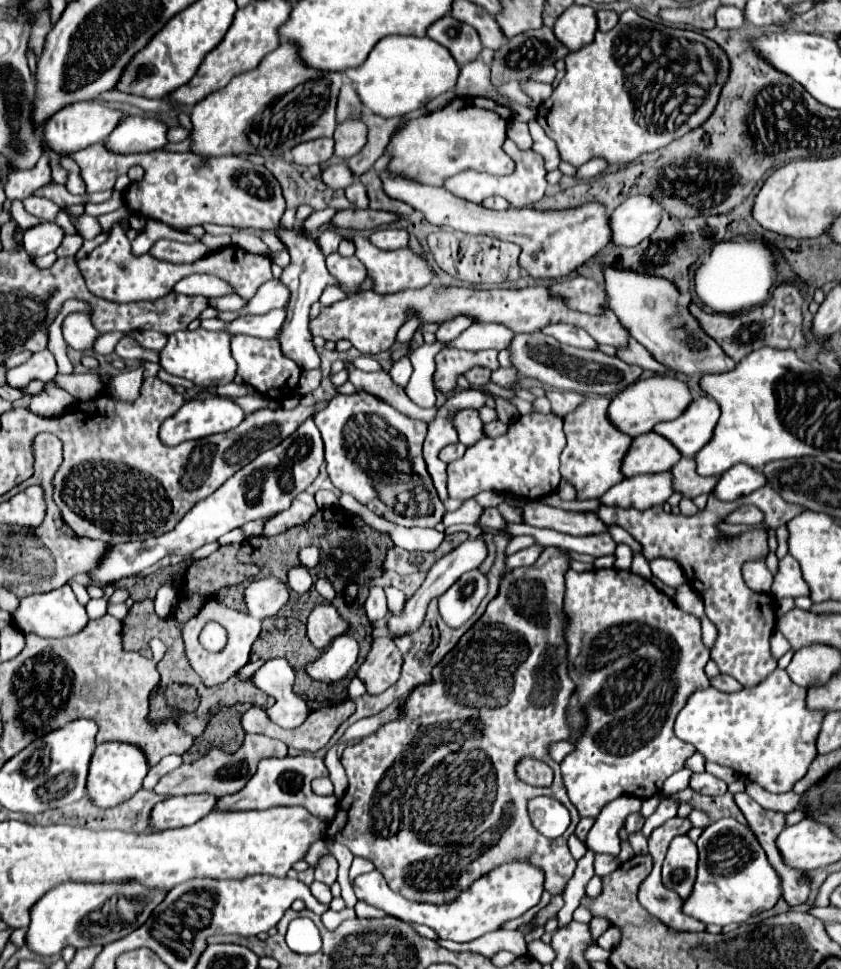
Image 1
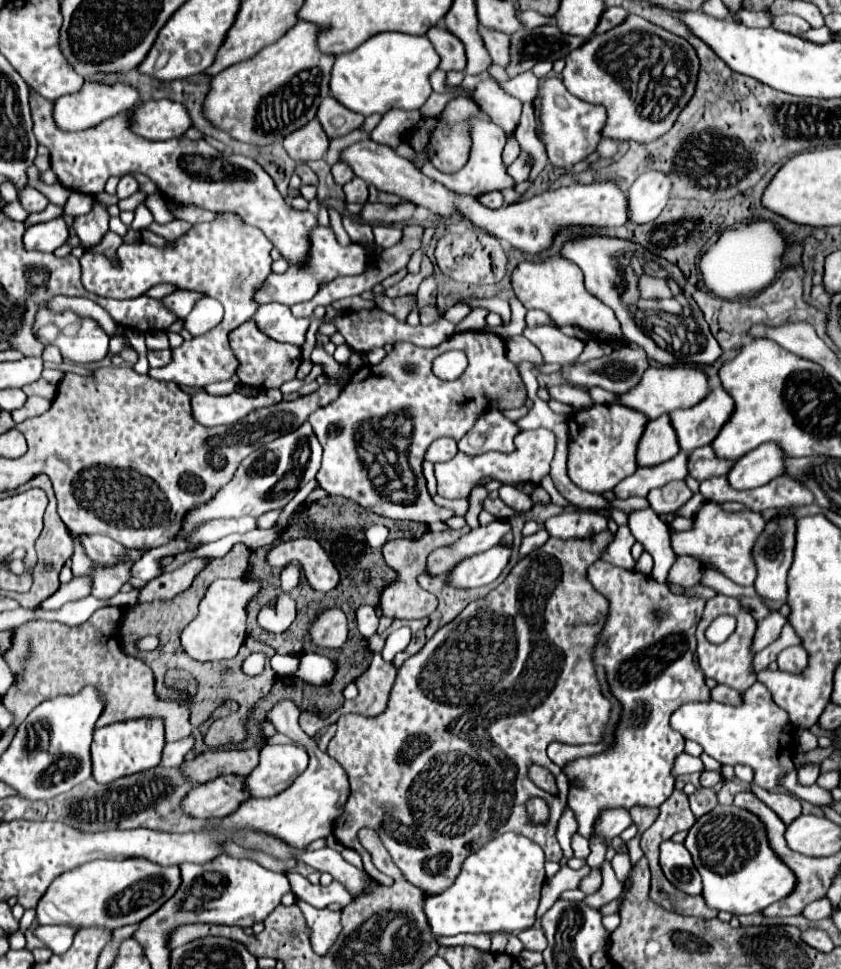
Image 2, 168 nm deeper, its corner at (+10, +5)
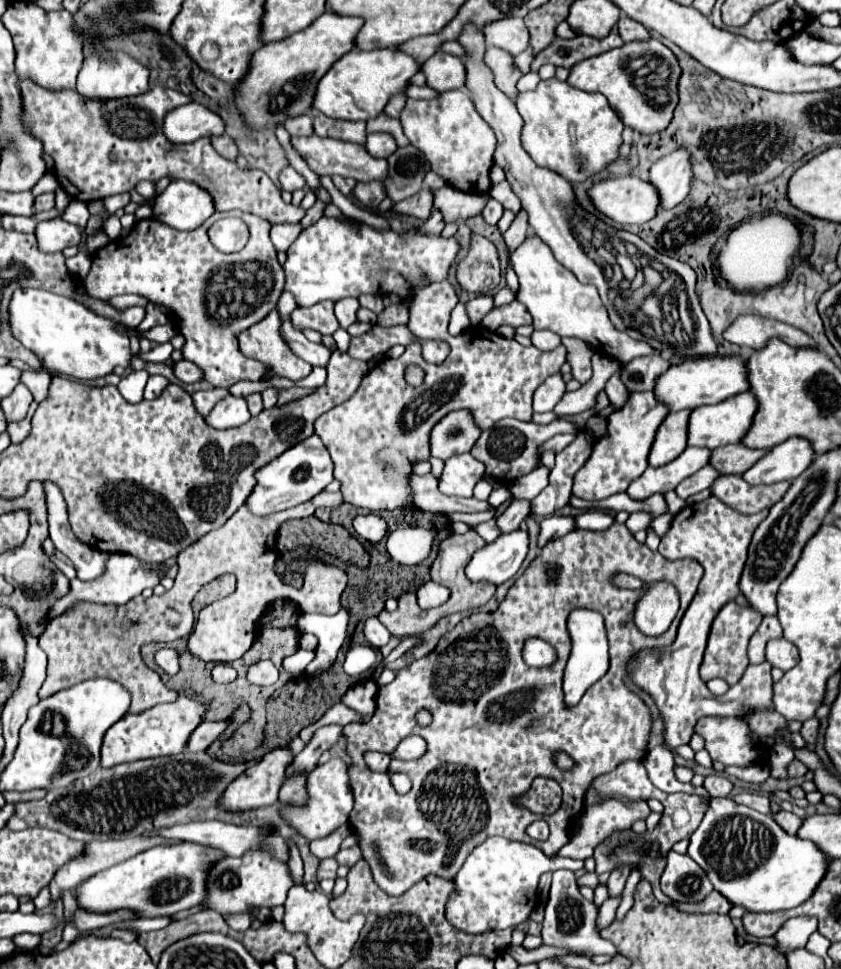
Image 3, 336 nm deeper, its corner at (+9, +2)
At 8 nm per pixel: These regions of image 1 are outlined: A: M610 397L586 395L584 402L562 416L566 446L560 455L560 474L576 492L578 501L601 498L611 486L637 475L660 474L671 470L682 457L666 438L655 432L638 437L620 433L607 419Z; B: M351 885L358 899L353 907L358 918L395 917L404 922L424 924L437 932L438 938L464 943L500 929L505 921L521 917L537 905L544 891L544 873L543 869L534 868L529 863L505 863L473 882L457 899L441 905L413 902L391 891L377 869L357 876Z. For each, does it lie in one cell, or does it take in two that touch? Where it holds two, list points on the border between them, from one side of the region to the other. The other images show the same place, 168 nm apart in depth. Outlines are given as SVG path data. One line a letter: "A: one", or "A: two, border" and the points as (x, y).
A: two, border (632, 439), (619, 463), (620, 472), (624, 477)
B: two, border (358, 900), (362, 899), (390, 915)

